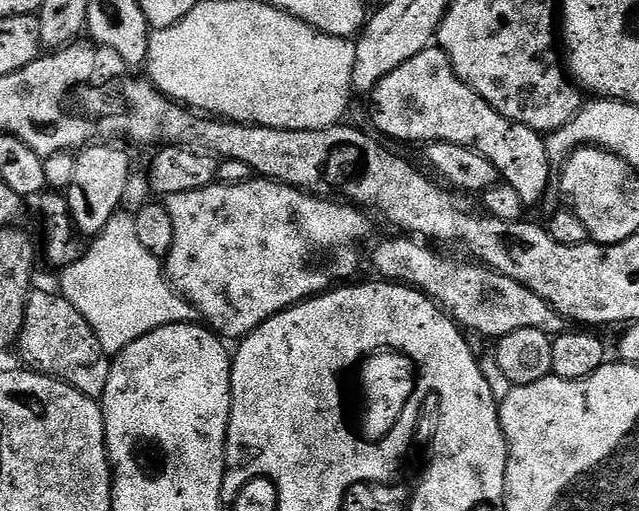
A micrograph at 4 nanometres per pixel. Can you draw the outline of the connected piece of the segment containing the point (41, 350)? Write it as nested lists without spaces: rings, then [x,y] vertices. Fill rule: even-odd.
[[[33,291],[29,294],[29,302],[25,304],[25,322],[19,338],[21,357],[26,361],[22,362],[34,373],[44,373],[56,381],[66,381],[83,395],[99,399],[107,387],[110,354],[103,351],[87,319],[83,319],[83,315],[71,307],[65,296],[54,293]]]

